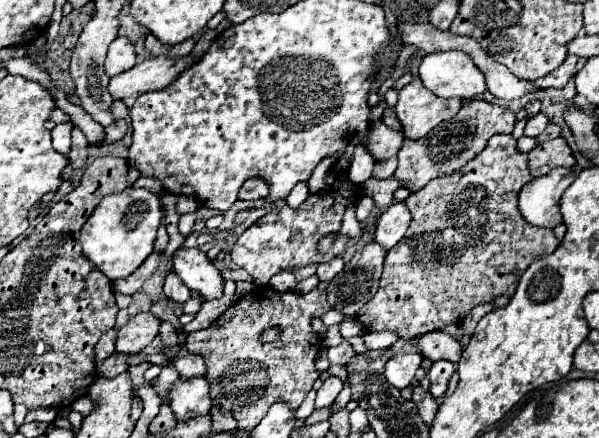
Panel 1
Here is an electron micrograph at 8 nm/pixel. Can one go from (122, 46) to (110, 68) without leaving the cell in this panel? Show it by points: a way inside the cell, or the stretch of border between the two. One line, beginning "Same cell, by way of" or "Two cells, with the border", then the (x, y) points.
Same cell, by way of (113, 56)

